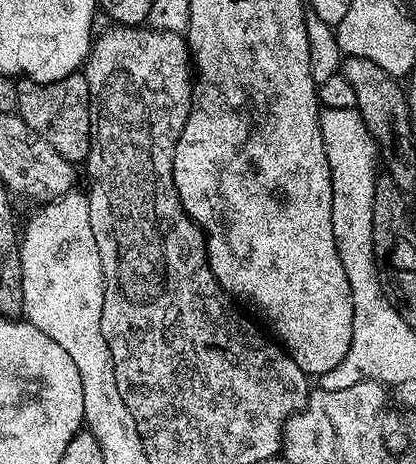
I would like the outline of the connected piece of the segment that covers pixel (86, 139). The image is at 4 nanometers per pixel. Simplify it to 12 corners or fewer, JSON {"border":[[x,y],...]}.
{"border":[[86,76],[16,82],[20,119],[58,156],[92,147]]}

